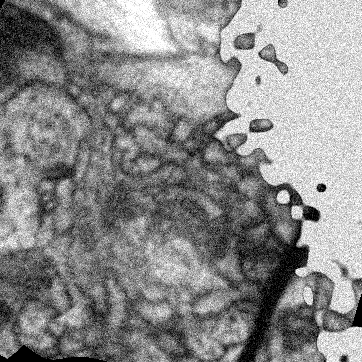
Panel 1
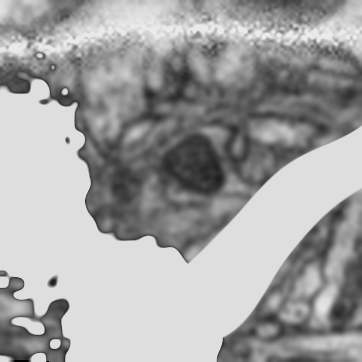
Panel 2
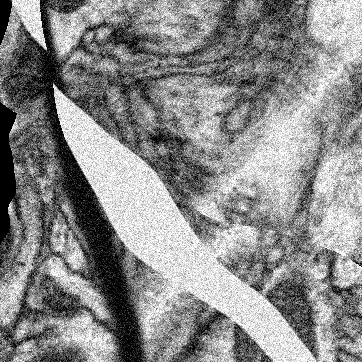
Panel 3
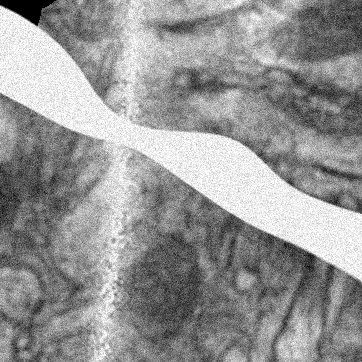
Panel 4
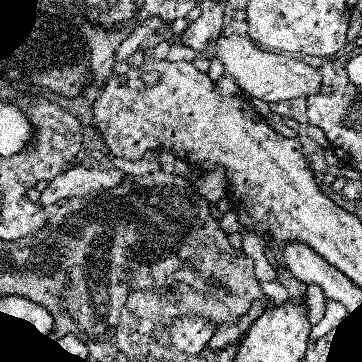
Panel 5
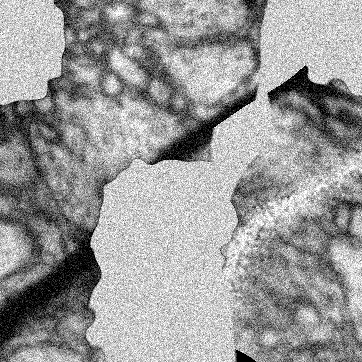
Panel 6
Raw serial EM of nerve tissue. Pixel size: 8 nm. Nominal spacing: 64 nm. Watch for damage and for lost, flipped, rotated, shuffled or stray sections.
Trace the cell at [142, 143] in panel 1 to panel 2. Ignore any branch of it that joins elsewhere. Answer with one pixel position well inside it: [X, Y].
[184, 108]

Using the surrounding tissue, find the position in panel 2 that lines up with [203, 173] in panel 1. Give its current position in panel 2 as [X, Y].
[192, 110]

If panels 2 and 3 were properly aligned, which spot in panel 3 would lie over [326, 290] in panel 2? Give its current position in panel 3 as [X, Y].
[65, 273]

